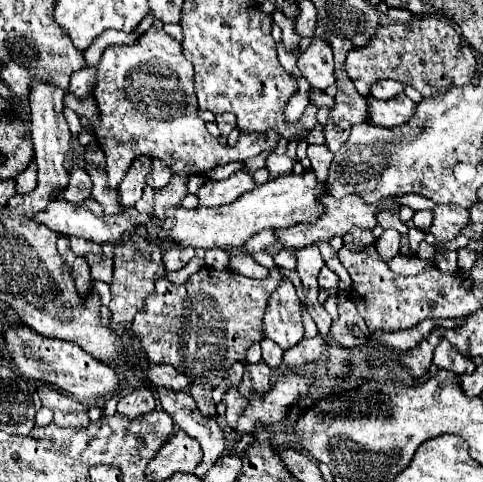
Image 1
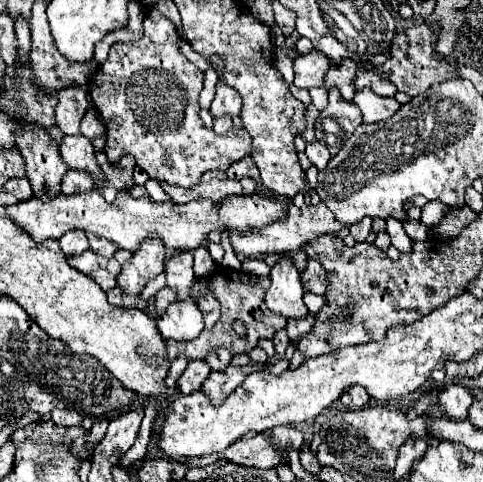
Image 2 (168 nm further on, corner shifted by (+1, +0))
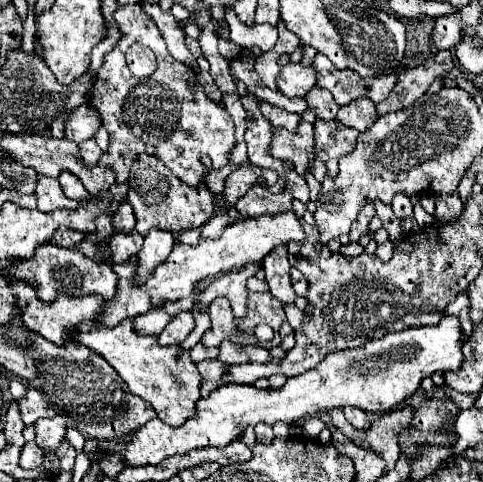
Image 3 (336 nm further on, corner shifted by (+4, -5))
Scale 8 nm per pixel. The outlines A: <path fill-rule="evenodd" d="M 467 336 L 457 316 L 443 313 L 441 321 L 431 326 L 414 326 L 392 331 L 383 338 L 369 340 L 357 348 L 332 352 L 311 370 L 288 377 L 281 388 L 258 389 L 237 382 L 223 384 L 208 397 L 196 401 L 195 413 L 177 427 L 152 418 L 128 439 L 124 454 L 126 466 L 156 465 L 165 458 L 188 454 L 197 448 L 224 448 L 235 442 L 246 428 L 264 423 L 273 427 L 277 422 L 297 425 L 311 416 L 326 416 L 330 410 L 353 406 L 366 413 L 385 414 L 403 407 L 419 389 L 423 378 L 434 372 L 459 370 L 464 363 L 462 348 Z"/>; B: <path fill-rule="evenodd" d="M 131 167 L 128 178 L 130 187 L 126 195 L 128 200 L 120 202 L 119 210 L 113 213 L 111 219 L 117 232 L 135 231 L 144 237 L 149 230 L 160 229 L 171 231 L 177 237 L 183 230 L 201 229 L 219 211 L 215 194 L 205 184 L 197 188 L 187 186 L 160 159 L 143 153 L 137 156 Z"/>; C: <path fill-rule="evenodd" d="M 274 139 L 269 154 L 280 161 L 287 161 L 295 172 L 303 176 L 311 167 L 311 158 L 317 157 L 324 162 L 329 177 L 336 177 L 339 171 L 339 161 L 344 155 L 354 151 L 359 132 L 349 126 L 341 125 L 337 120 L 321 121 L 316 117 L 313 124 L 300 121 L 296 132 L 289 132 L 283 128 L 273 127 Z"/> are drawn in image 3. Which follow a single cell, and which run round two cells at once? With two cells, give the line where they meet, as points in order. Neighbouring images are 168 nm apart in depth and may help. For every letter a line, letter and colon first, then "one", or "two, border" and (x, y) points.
A: one
B: two, border (127, 200), (134, 214), (135, 230)
C: two, border (313, 124), (313, 149), (315, 156)

